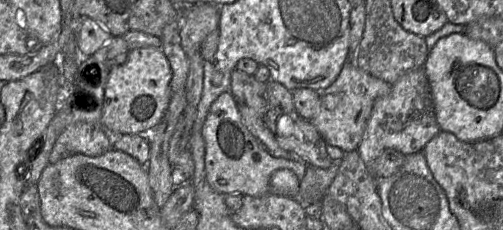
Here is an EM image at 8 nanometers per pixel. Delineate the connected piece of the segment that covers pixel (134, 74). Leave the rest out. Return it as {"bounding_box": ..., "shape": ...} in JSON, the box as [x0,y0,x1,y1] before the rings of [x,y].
{"bounding_box":[100,48,172,137],"shape":[[[161,48],[130,50],[122,64],[109,69],[100,125],[113,137],[151,130],[160,122],[169,105],[171,78],[172,71]]]}

